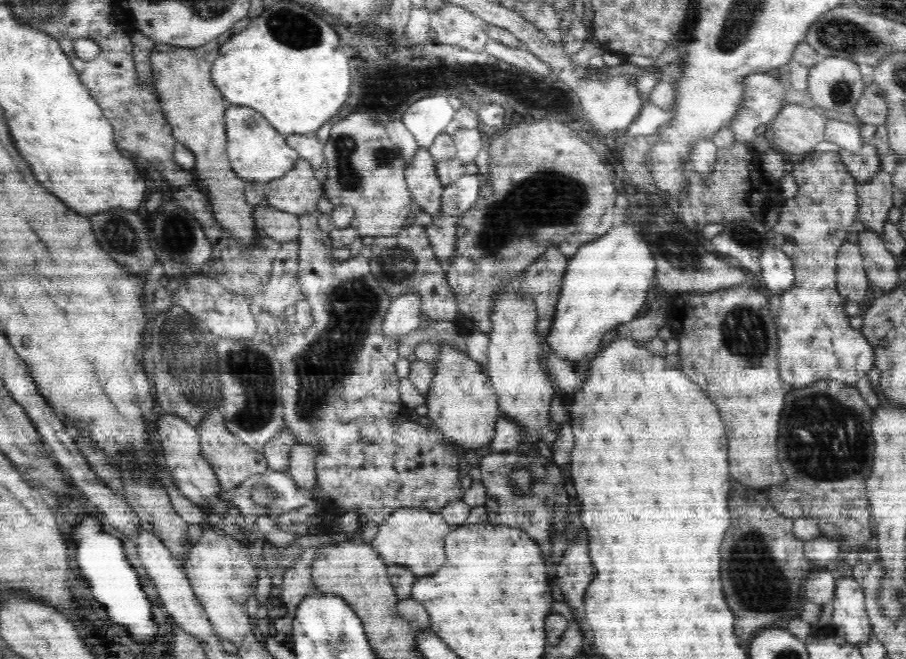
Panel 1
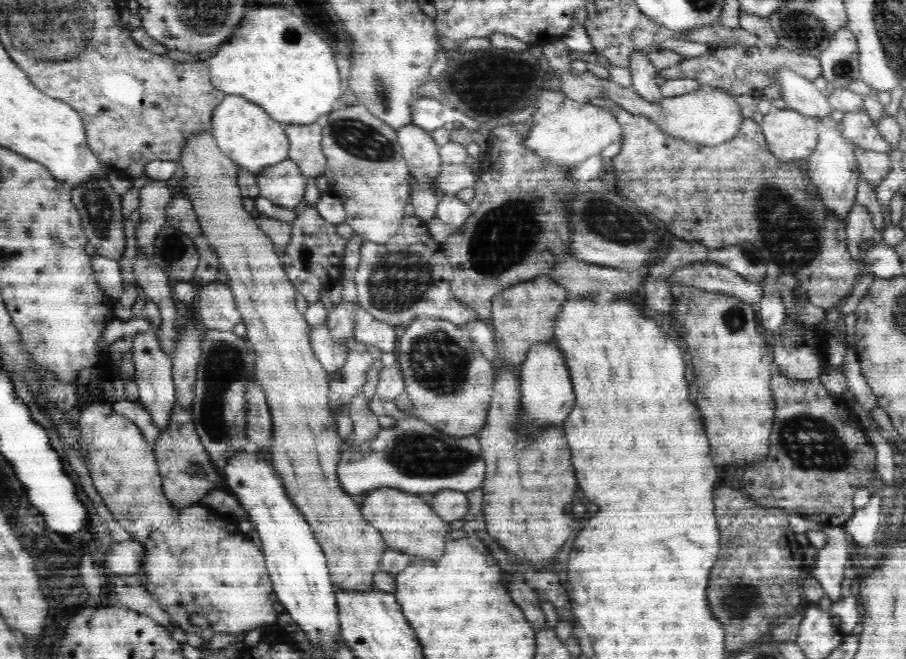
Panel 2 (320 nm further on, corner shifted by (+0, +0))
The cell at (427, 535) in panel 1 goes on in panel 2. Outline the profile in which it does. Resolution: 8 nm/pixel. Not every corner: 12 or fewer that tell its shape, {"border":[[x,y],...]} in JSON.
{"border":[[384,487],[360,506],[387,548],[442,558],[454,525]]}

